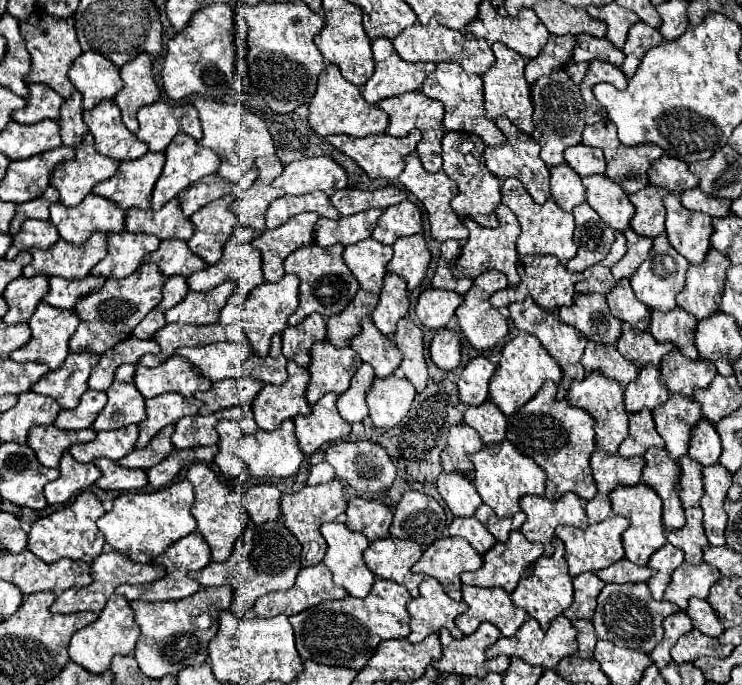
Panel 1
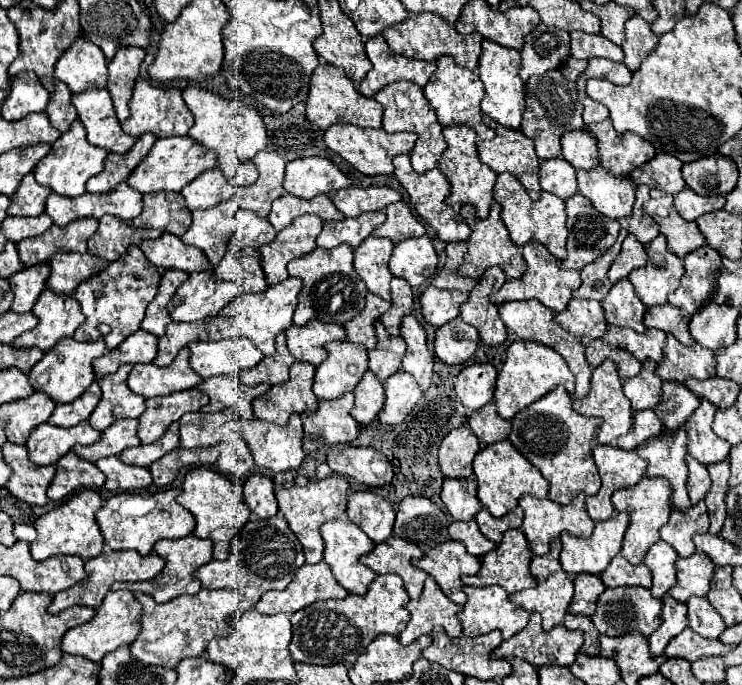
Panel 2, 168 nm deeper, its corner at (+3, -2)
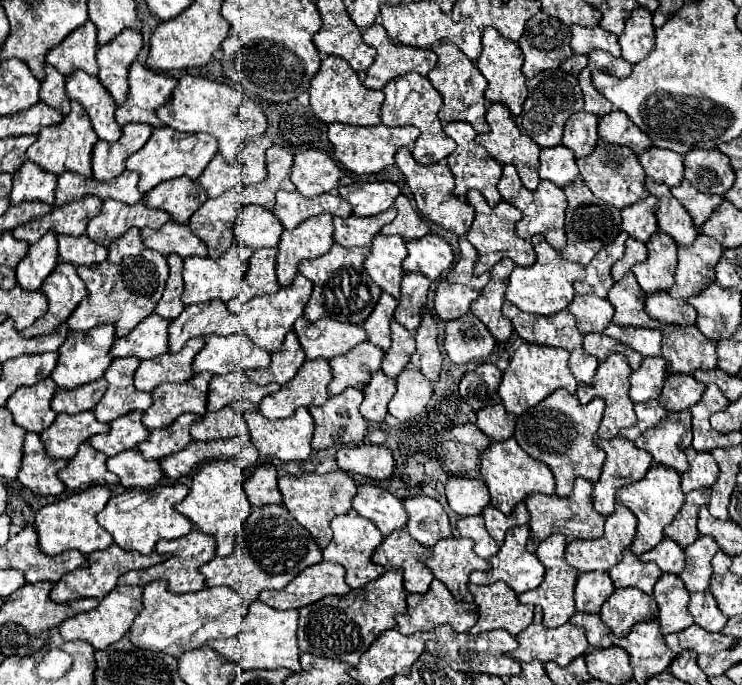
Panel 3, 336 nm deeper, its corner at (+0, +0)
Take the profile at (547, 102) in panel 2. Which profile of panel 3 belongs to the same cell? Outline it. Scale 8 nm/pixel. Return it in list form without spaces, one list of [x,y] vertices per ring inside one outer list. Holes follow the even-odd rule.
[[[547,70],[541,72],[539,76],[527,80],[529,96],[523,104],[521,114],[515,118],[517,126],[523,128],[525,134],[529,134],[541,148],[551,148],[561,142],[563,136],[563,126],[567,118],[573,112],[583,110],[583,92],[579,88],[579,82],[573,74],[567,74],[563,70]]]

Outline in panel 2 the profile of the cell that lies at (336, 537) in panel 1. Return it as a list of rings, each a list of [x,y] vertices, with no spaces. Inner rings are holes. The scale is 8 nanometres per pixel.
[[[338,518],[332,522],[326,522],[324,526],[320,526],[320,534],[324,538],[324,562],[332,568],[332,574],[336,578],[336,582],[346,588],[350,594],[364,594],[368,590],[368,584],[376,578],[376,574],[364,566],[360,562],[362,554],[368,554],[374,548],[374,542],[368,538],[366,532],[362,532],[354,522],[350,522],[348,518]]]

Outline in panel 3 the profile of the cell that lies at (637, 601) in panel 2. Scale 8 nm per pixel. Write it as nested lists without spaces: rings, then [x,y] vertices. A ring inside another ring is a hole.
[[[619,588],[601,608],[601,620],[615,636],[627,636],[633,624],[651,620],[655,602],[649,594],[637,588]]]

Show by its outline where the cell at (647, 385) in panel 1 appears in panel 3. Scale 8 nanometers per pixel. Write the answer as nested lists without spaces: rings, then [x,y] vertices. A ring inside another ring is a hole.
[[[657,356],[657,358],[643,358],[641,368],[635,370],[629,378],[631,382],[631,390],[629,396],[631,400],[637,402],[645,402],[645,400],[653,400],[659,396],[663,382],[665,382],[665,374],[667,372],[667,360]]]

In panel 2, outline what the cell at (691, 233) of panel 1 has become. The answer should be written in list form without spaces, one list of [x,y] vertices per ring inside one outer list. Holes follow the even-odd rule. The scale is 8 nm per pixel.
[[[652,190],[650,200],[644,204],[644,210],[660,224],[660,232],[668,240],[668,250],[676,254],[678,258],[686,258],[692,250],[700,248],[706,238],[696,226],[696,222],[684,220],[672,202],[672,194],[666,194],[662,190]]]

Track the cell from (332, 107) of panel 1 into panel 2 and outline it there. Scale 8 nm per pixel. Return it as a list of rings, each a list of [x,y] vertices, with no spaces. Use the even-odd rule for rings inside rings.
[[[322,64],[314,70],[310,80],[310,94],[306,100],[306,118],[318,128],[326,130],[336,122],[348,122],[362,128],[382,128],[382,106],[374,98],[364,98],[344,70],[330,64]]]

